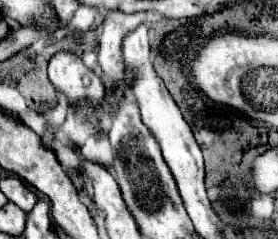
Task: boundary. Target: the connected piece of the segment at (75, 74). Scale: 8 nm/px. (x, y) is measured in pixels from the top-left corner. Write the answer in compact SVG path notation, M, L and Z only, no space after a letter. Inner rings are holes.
M56 52L50 58L48 78L70 102L72 98L88 98L88 94L92 94L92 98L102 98L106 90L96 72L84 66L82 58L74 52Z

